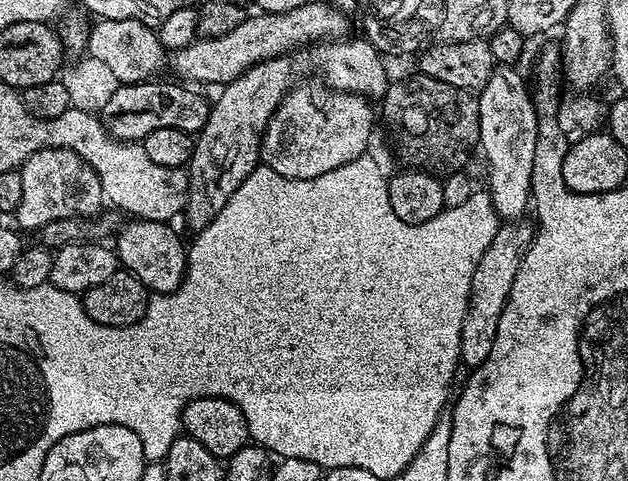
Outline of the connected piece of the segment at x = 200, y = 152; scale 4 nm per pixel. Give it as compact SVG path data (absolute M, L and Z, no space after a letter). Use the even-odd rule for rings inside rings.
M346 38L343 40L320 41L306 48L295 50L291 53L285 53L281 56L275 56L273 59L264 60L263 63L253 64L239 78L233 79L229 84L220 89L221 92L209 105L207 122L201 127L200 132L196 133L193 142L193 153L187 165L189 173L189 193L185 199L185 210L183 220L193 227L194 233L202 232L207 225L227 206L231 194L243 186L247 174L259 166L259 157L261 154L261 139L265 136L267 126L275 114L275 110L283 102L283 98L290 89L296 87L301 79L311 68L314 68L323 76L324 83L337 91L350 92L356 96L366 98L384 97L385 91L389 85L386 61L380 52L380 49L374 47L367 38Z

